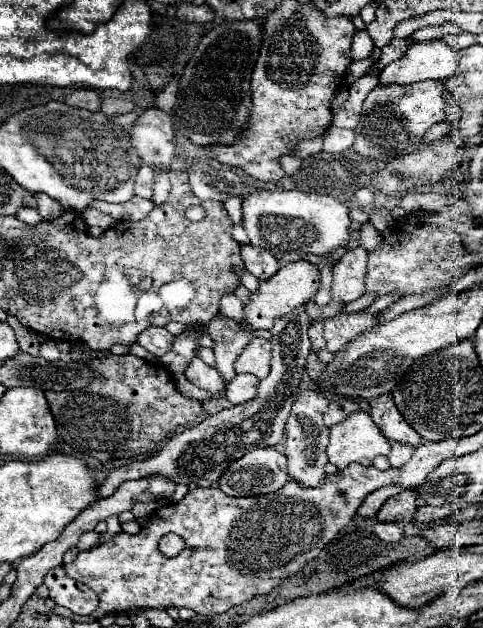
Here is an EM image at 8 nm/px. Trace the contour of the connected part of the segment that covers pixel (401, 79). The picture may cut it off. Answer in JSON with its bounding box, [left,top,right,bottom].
[379,40,457,86]

